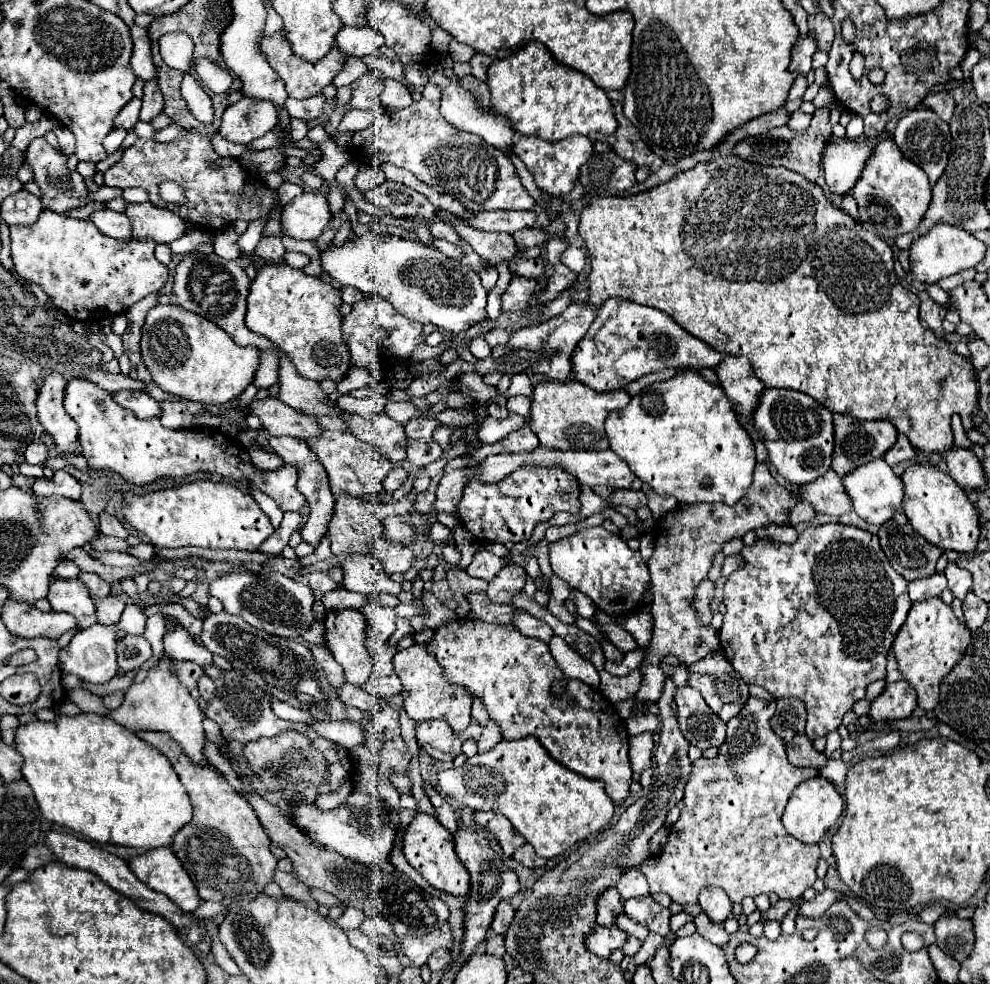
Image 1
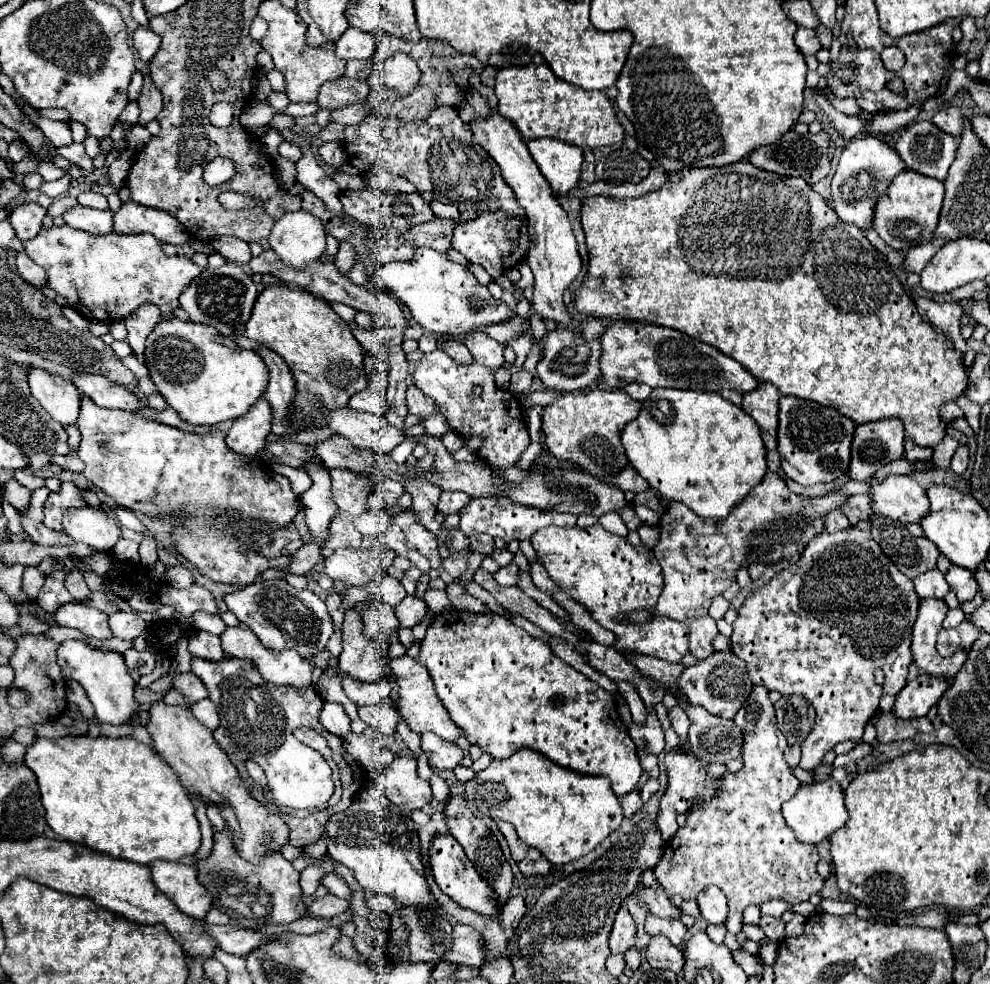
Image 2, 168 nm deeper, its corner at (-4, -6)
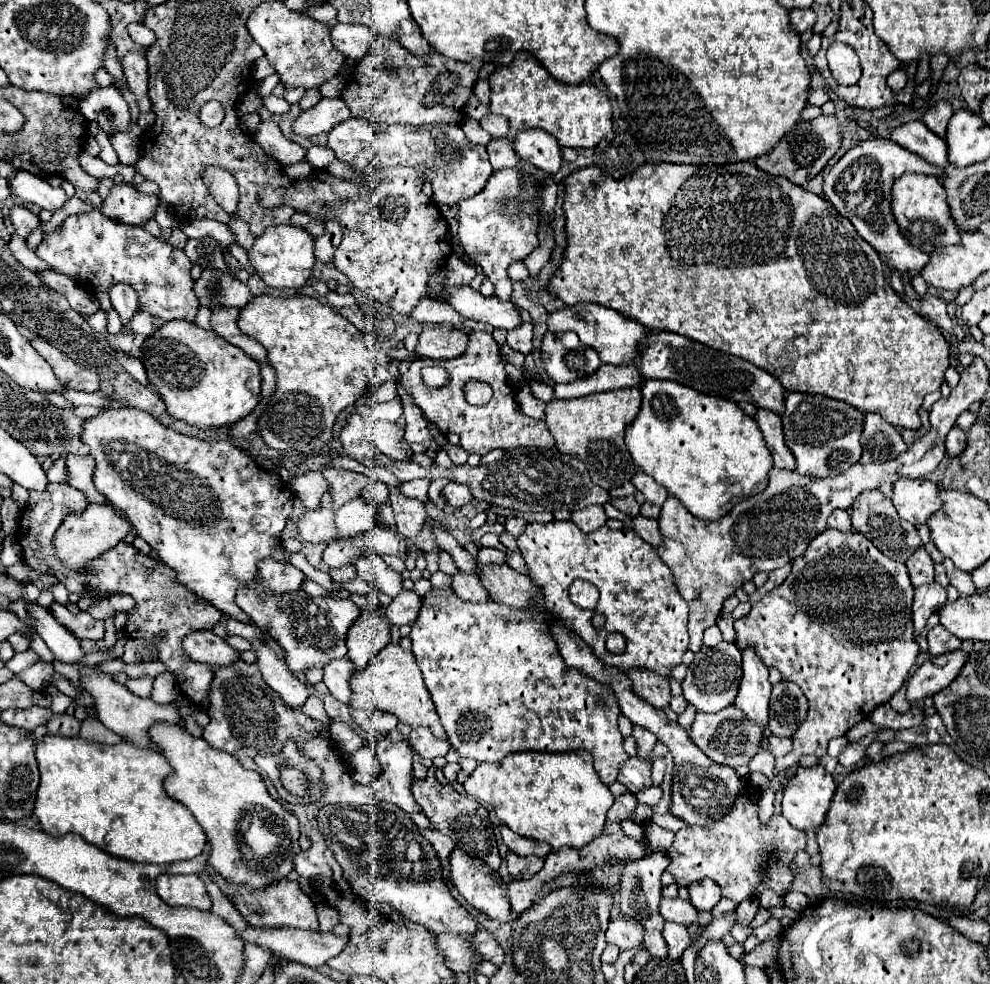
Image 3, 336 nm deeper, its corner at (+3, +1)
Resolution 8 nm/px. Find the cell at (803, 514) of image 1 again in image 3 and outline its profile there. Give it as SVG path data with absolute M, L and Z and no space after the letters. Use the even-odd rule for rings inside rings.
M836 509L836 511L828 517L828 527L838 529L838 531L842 531L842 533L852 531L852 525L850 525L850 517L848 517L848 513L846 513L844 509Z

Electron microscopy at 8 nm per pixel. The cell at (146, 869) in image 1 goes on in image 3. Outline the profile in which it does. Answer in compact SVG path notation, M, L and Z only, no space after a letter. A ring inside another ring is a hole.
M162 873L156 879L156 893L164 903L170 903L170 905L186 905L200 911L206 911L212 905L206 885L198 875Z

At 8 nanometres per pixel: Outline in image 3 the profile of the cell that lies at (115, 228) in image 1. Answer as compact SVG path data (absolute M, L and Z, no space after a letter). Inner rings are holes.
M18 171L10 179L10 189L24 203L34 203L48 211L58 211L68 201L66 191L62 187L52 187L44 177L38 177L26 171Z

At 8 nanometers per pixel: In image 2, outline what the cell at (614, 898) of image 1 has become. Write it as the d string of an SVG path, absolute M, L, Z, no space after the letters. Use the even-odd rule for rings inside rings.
M623 906L617 912L617 918L615 918L615 924L611 930L611 938L609 938L611 950L625 954L635 944L635 934L637 934L637 926L635 926L631 914L627 912L627 908Z

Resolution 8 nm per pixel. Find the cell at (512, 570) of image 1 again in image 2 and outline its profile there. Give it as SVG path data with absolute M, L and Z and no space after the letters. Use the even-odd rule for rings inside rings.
M517 564L503 566L503 568L499 568L499 570L493 574L493 578L497 580L497 584L501 584L501 586L515 586L515 584L517 584L517 576L519 576Z

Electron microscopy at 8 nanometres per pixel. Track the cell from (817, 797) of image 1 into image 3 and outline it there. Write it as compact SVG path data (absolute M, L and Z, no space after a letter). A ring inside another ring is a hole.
M822 765L802 767L784 789L782 815L796 829L818 829L826 821L834 791L834 779Z

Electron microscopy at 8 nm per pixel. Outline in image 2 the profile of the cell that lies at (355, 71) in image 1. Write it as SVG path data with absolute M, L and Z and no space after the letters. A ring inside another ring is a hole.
M339 78L333 82L325 82L319 90L317 96L317 104L321 108L341 108L341 106L349 106L349 104L357 104L359 100L365 100L369 96L371 88L367 82L359 82L359 80L351 80L351 78Z

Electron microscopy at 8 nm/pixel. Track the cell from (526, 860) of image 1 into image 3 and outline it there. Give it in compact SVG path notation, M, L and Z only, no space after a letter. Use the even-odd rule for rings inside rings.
M508 853L506 859L508 859L508 871L516 879L534 877L544 865L544 859L542 857L534 857L534 855L522 857L522 855L516 855L516 853Z

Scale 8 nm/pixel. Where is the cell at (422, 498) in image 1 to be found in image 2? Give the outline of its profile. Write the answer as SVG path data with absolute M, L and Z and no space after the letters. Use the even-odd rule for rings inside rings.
M443 492L437 508L443 516L447 516L447 514L461 512L461 508L465 508L469 502L471 502L471 498L465 496L465 492Z

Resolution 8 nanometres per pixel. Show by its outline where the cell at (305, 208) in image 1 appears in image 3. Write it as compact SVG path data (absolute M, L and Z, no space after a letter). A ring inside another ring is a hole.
M274 225L272 229L266 229L254 243L254 247L248 251L254 271L264 279L270 287L300 287L308 281L314 267L314 237L306 233L302 227L294 225Z

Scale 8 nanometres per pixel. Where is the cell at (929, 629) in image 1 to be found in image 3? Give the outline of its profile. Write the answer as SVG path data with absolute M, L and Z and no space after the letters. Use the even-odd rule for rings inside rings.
M930 583L914 589L914 605L912 605L914 635L920 635L926 629L928 617L944 603L946 603L946 589L942 589L938 583Z

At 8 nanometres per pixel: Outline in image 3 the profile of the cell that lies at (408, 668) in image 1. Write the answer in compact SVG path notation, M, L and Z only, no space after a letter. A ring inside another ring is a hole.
M388 643L366 669L358 671L352 681L352 707L360 709L382 709L388 713L394 713L400 723L414 727L428 727L436 737L446 737L446 731L442 729L442 723L438 721L438 713L434 709L434 703L430 699L430 693L424 685L422 673L418 669L418 663L414 661L412 651L402 649L400 645Z

